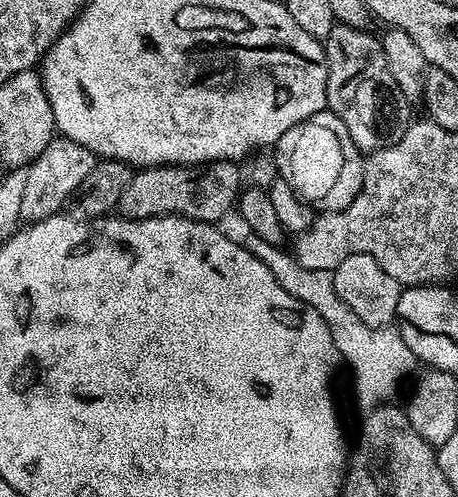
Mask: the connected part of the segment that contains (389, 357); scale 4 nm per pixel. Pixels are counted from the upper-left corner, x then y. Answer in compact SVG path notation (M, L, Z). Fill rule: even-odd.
M236 207L230 209L229 213L223 215L223 219L219 219L215 224L219 232L227 235L227 239L239 243L247 251L251 251L251 255L255 255L255 259L263 262L271 271L271 275L275 275L275 279L279 283L279 287L283 287L283 291L295 295L295 299L307 303L307 307L311 307L315 311L319 311L319 315L323 315L323 323L327 323L327 327L331 331L331 339L335 339L338 358L344 364L346 361L350 371L353 372L353 385L357 388L357 401L362 405L362 410L376 409L377 406L384 405L390 399L396 398L393 396L396 395L397 388L404 383L405 376L412 371L413 365L415 366L411 347L407 347L407 343L403 343L401 334L396 328L372 329L358 317L352 316L347 303L343 303L343 299L339 299L339 295L335 295L335 283L330 270L315 271L303 267L297 262L292 252L285 250L284 253L284 248L259 239L259 235L255 235L251 231L251 227L247 227L243 215L239 215Z

